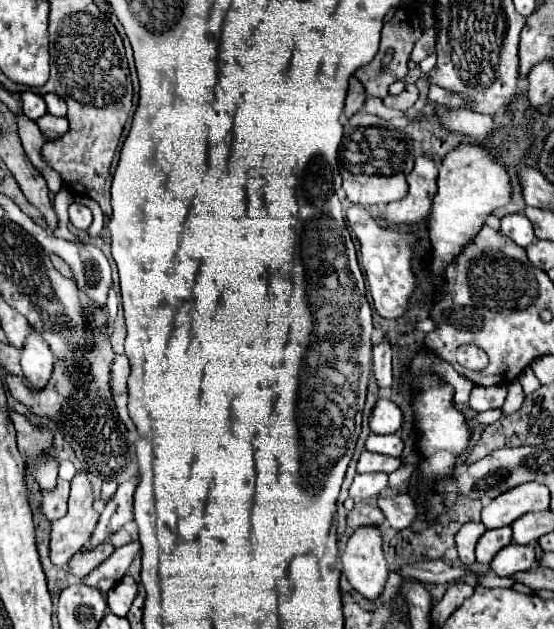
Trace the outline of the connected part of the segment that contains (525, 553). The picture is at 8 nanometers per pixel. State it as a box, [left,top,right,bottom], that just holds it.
[491,543,537,577]

